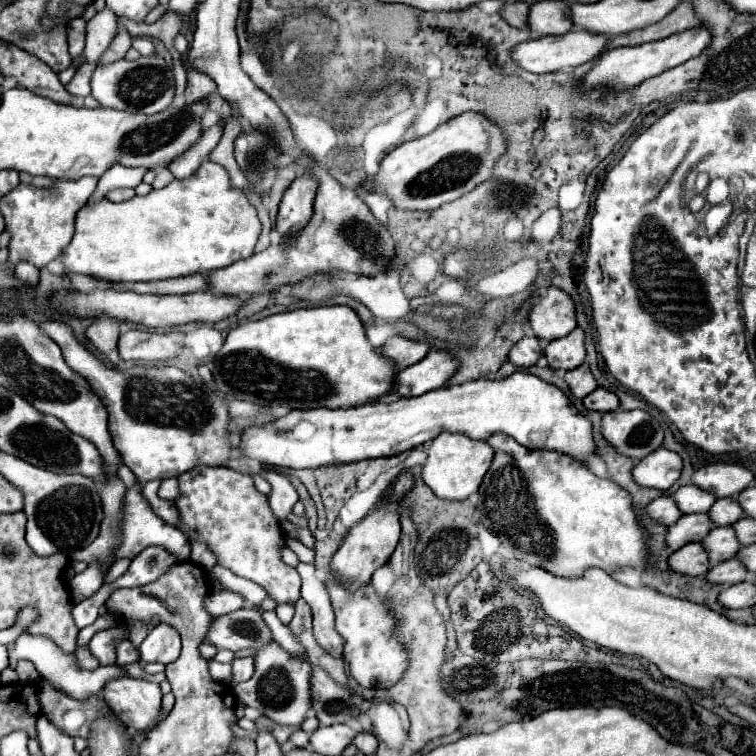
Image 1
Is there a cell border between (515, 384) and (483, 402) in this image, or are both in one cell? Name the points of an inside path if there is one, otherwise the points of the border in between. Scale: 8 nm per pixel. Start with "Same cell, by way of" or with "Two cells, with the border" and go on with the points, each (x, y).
Same cell, by way of (501, 398)

